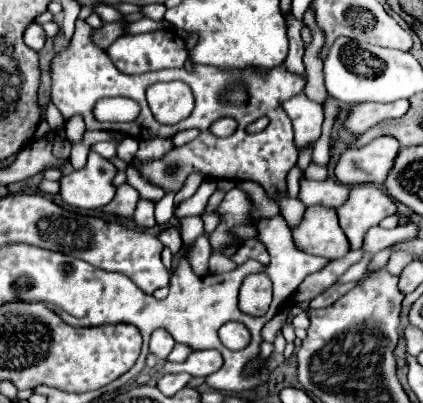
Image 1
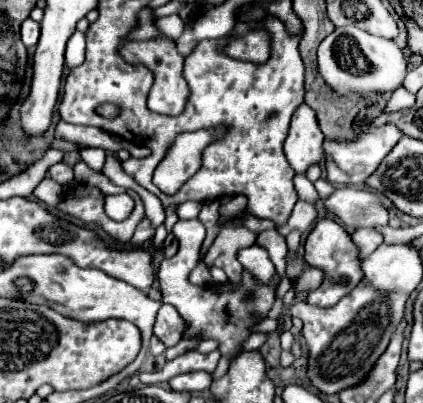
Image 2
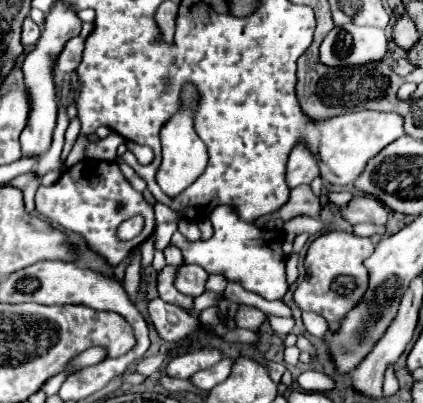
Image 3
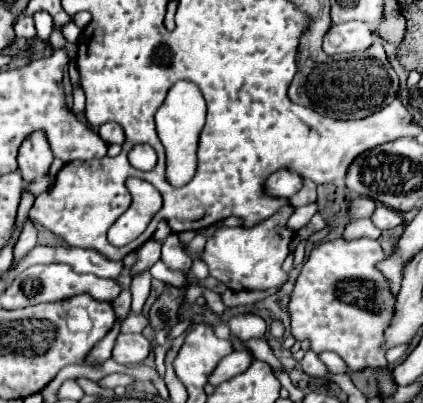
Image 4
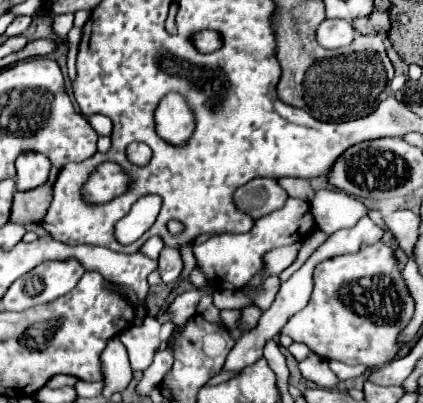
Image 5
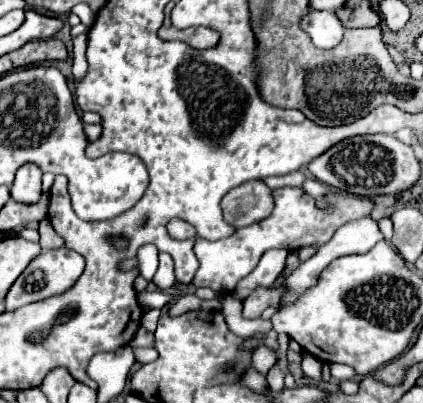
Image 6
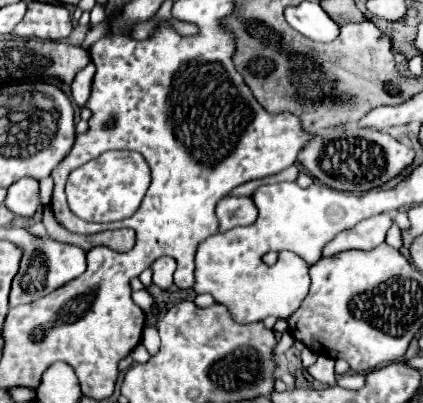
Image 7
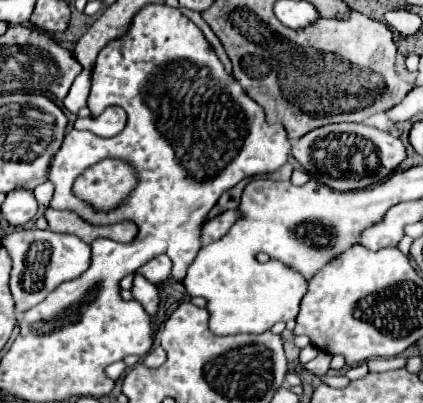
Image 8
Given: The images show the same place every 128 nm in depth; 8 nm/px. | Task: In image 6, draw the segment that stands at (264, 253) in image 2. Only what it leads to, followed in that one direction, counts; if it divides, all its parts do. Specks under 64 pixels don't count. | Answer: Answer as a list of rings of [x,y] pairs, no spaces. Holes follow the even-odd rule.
[[[280,188],[274,190],[274,200],[276,200],[276,208],[274,212],[252,224],[246,228],[238,228],[232,236],[224,238],[224,240],[204,240],[196,236],[196,231],[189,223],[174,218],[167,225],[170,236],[174,239],[195,238],[196,246],[194,246],[194,254],[200,262],[200,268],[196,270],[196,276],[192,280],[192,284],[196,288],[200,286],[208,286],[214,292],[232,292],[236,288],[236,284],[248,276],[256,262],[260,260],[260,256],[270,250],[270,248],[286,248],[286,250],[298,250],[302,246],[322,246],[324,242],[328,242],[336,228],[342,226],[344,222],[350,220],[358,220],[364,216],[370,216],[372,210],[372,202],[366,198],[356,198],[352,194],[338,194],[338,196],[328,196],[330,200],[330,210],[320,210],[316,208],[316,202],[312,196],[308,196],[302,188]]]

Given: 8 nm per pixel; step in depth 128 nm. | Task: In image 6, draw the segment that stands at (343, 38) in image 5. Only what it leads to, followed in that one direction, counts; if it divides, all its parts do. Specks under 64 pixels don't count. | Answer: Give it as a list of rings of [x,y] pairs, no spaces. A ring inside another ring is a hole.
[[[320,10],[308,12],[308,16],[304,16],[302,20],[302,28],[308,32],[314,46],[324,50],[338,46],[344,36],[344,26],[332,12],[320,12]]]

